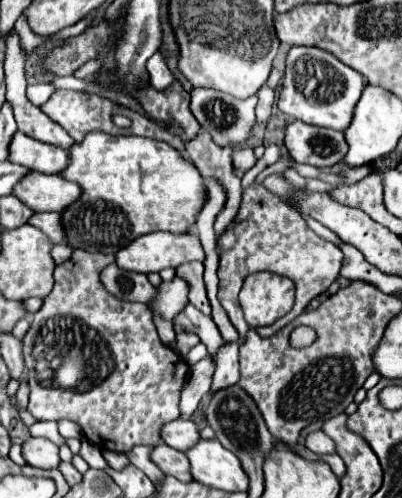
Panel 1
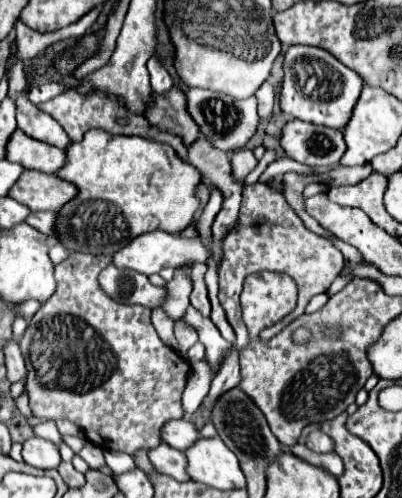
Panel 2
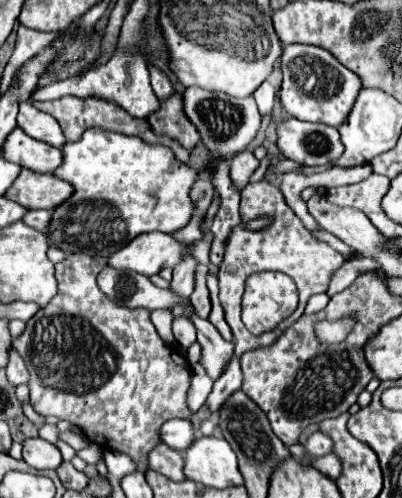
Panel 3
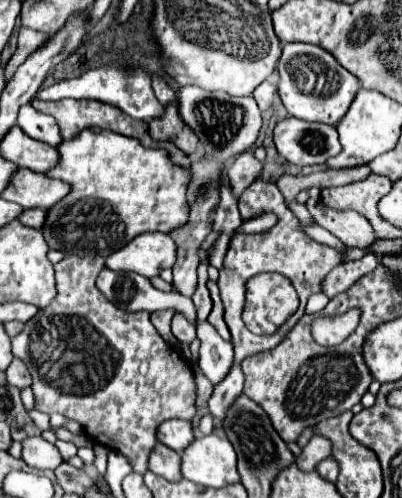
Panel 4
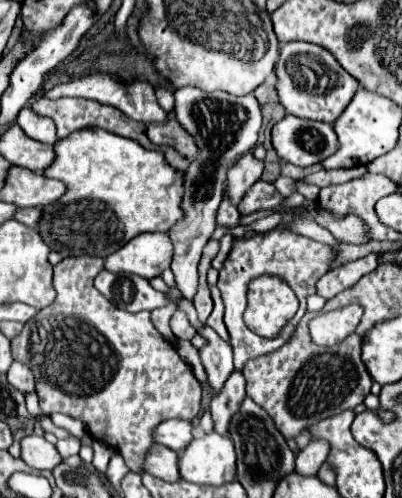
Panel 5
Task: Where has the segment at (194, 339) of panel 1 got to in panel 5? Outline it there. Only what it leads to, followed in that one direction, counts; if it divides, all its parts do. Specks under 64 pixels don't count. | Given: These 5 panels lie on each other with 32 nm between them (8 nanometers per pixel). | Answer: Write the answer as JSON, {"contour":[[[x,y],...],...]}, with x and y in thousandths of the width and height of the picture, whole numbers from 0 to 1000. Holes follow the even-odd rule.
{"contour":[[[438,622],[438,627],[433,627],[433,635],[428,635],[428,643],[423,643],[423,659],[428,659],[428,667],[433,667],[438,679],[458,679],[458,683],[473,683],[473,679],[483,675],[483,667],[488,667],[488,663],[473,655],[473,647],[468,647],[463,627],[453,627],[453,622]]]}

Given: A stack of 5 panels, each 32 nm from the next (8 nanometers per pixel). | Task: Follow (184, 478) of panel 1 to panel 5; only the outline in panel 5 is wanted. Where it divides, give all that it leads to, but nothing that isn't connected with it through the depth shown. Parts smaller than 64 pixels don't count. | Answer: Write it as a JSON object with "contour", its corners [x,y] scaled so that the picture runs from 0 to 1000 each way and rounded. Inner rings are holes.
{"contour":[[[383,892],[358,920],[358,948],[388,960],[408,960],[418,968],[448,964],[443,952],[443,912],[403,892]]]}

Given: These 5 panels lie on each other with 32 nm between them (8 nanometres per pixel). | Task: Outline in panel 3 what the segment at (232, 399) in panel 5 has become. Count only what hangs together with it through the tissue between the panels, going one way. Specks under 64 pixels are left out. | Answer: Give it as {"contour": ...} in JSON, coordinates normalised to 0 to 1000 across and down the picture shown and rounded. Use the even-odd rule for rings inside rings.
{"contour":[[[587,715],[572,723],[562,747],[532,767],[532,779],[517,795],[517,819],[527,831],[542,831],[542,819],[557,819],[557,811],[567,807],[567,799],[577,795],[577,787],[592,787],[602,779],[602,743],[597,743],[597,727],[587,723]]]}

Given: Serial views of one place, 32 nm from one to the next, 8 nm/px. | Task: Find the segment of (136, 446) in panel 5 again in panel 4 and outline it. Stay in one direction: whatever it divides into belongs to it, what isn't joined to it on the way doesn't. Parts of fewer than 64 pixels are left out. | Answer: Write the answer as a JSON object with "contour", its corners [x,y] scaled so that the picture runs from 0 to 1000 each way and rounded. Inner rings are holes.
{"contour":[[[164,514],[154,526],[144,526],[134,534],[139,542],[139,582],[144,582],[144,594],[134,598],[134,606],[100,622],[80,643],[70,643],[60,651],[60,663],[50,667],[50,675],[35,679],[35,711],[60,723],[60,731],[75,739],[80,747],[80,787],[90,795],[90,823],[109,827],[109,831],[159,831],[189,847],[199,847],[209,855],[209,867],[239,888],[249,888],[254,896],[269,896],[279,904],[294,904],[299,912],[308,912],[328,936],[333,948],[348,948],[358,952],[363,948],[363,928],[368,928],[368,912],[373,904],[383,900],[388,892],[388,859],[408,847],[408,843],[423,843],[423,839],[453,839],[453,843],[478,843],[483,831],[488,831],[488,767],[483,767],[483,747],[478,739],[468,735],[468,727],[418,691],[403,683],[403,675],[388,667],[388,659],[378,655],[373,647],[373,631],[368,627],[313,627],[313,622],[299,622],[289,618],[274,602],[264,602],[244,578],[234,574],[234,562],[244,554],[244,546],[259,538],[259,518],[249,514]]]}

